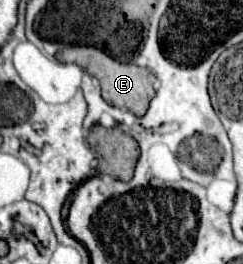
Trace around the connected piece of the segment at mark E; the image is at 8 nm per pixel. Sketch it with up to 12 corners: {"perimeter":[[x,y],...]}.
{"perimeter":[[61,46],[101,82],[105,102],[147,112],[155,76],[121,64],[93,46]]}

